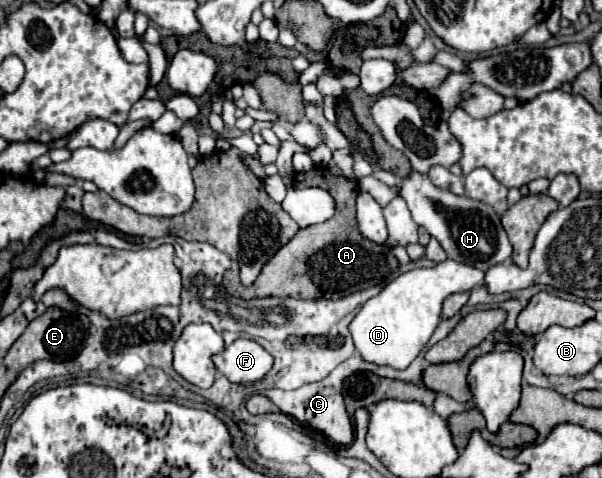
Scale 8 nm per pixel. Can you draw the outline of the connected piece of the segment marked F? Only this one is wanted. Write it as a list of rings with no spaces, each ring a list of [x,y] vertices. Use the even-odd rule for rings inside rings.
[[[238,338],[226,346],[216,358],[216,370],[222,372],[234,384],[258,382],[272,368],[274,358],[250,338]]]

